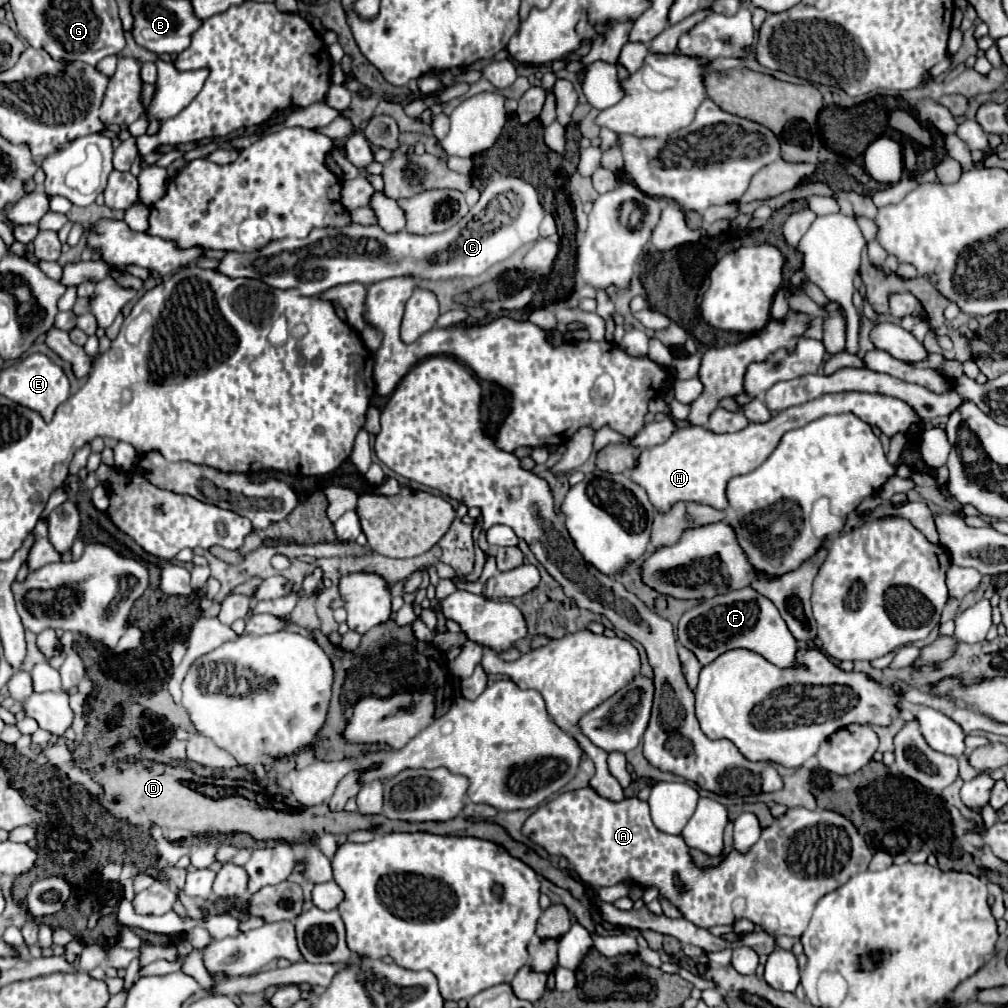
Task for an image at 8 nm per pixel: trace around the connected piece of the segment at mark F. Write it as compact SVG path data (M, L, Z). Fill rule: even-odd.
M753 588L731 590L727 594L699 600L691 610L681 616L677 624L677 640L697 656L701 666L713 662L719 654L727 650L747 648L761 654L775 666L787 668L793 666L797 650L797 640L787 630L775 604Z

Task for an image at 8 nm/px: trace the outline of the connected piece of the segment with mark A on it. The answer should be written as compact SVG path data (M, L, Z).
M591 788L563 792L551 802L539 806L525 820L521 832L531 842L545 848L549 854L567 858L577 876L591 888L615 886L619 882L629 882L641 886L643 890L657 888L659 896L675 904L681 914L695 926L711 928L717 924L733 924L747 918L753 924L759 924L769 934L787 934L793 938L799 938L799 934L803 934L803 930L807 928L815 902L823 894L843 886L843 882L847 882L847 878L851 878L853 874L869 870L868 866L873 858L873 849L849 818L833 810L791 808L783 816L775 818L773 826L761 830L761 838L751 846L749 852L739 852L733 848L729 854L721 856L721 862L717 866L697 866L681 834L665 834L655 828L649 814L649 804L645 800L623 798L621 802L613 802L599 796Z

